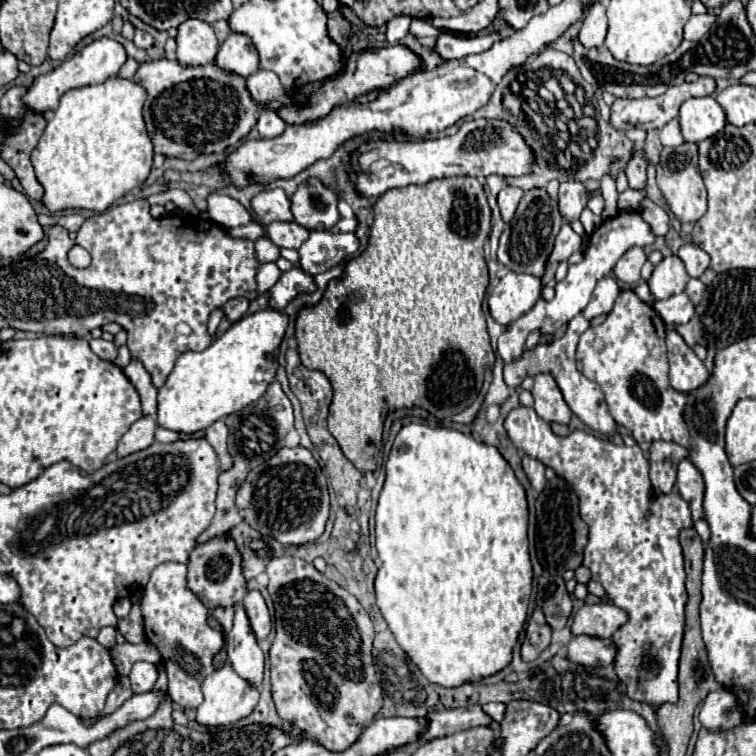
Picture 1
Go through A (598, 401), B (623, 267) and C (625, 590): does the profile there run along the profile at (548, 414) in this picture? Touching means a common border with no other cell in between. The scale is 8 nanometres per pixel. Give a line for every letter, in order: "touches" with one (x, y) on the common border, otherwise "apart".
A: touches (559, 388)
B: apart
C: touches (540, 416)

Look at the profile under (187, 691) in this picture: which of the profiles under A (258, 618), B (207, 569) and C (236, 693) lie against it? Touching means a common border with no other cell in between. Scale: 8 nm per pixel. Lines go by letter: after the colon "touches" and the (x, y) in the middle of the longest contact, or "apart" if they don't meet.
A: apart
B: touches (193, 592)
C: touches (201, 689)

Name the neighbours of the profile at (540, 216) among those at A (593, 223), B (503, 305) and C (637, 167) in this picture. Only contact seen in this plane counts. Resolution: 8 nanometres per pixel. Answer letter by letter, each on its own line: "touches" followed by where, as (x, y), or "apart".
A: apart
B: touches (524, 272)
C: apart

